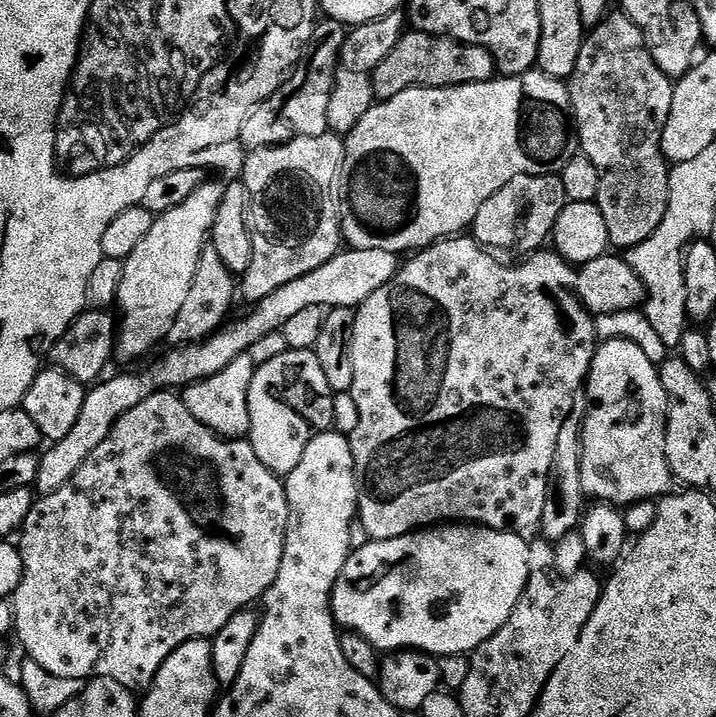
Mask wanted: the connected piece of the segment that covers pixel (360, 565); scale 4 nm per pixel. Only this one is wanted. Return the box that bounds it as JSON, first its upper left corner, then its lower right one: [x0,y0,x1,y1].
[330,522,534,658]

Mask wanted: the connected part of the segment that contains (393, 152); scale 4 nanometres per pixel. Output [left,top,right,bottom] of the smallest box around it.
[338,70,580,254]

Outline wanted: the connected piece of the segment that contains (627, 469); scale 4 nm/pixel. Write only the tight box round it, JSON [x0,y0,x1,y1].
[580,340,674,506]

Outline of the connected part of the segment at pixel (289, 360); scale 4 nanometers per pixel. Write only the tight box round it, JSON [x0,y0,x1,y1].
[247,348,334,478]

